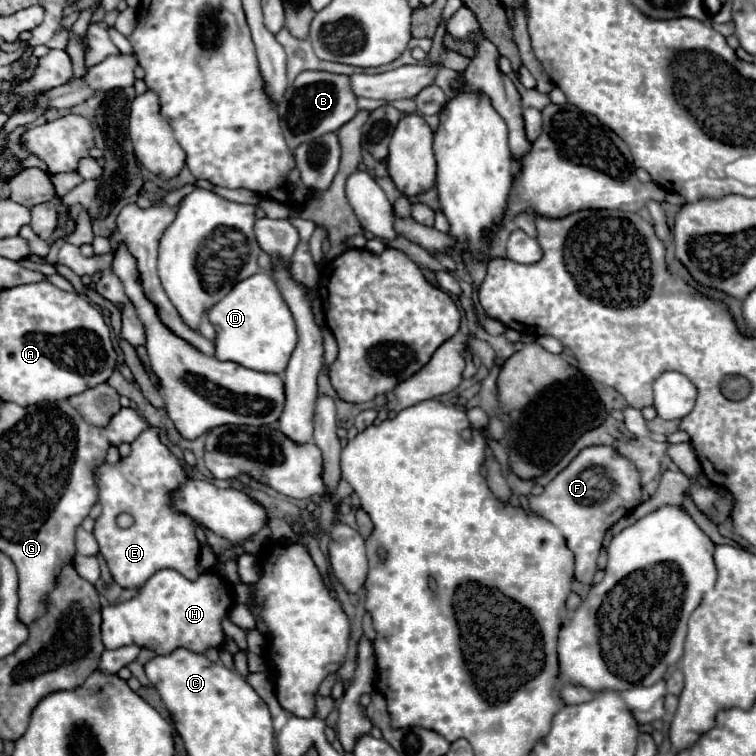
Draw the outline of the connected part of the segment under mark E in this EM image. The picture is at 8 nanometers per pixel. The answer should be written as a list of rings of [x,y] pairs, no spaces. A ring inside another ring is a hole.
[[[148,427],[130,445],[132,451],[126,459],[120,459],[116,465],[104,463],[96,469],[100,487],[98,503],[102,503],[102,515],[96,519],[94,537],[114,581],[124,589],[140,589],[160,569],[176,569],[190,581],[196,581],[200,575],[200,543],[196,539],[194,525],[188,517],[176,515],[168,501],[168,491],[176,489],[188,477],[184,475],[180,461],[160,441],[158,433],[160,429]],[[120,513],[134,517],[132,531],[124,531],[116,525],[116,517]]]

